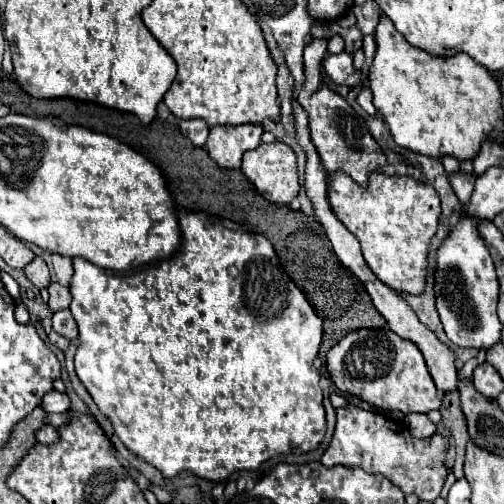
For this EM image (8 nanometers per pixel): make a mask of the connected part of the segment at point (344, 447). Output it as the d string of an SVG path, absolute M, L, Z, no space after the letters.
M348 404L344 408L338 408L336 430L320 462L324 466L342 464L348 468L362 468L368 474L382 474L400 486L404 494L416 494L420 500L434 502L440 496L448 474L448 468L444 466L446 446L448 442L440 436L432 436L428 440L412 438L402 422L388 420L380 414Z

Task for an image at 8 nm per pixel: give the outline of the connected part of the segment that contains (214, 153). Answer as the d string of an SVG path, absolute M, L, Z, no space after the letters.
M262 124L214 126L206 142L208 154L222 168L240 168L242 154L260 144L262 132Z

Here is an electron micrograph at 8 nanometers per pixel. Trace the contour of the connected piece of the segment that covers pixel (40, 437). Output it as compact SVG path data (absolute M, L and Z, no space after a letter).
M51 425L44 426L36 432L36 439L42 444L53 444L59 440L58 431Z

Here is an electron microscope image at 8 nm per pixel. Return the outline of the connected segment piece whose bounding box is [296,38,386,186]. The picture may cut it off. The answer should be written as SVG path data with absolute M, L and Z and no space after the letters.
M314 38L312 44L306 46L306 50L304 50L306 82L298 90L296 100L310 116L310 136L312 136L312 142L320 154L320 160L324 164L326 172L330 172L330 174L346 172L348 176L354 178L354 182L358 182L360 186L366 186L370 174L376 170L382 170L386 166L386 156L380 150L380 146L376 144L376 140L372 138L372 134L368 132L364 118L360 114L356 114L356 110L342 96L332 92L326 86L326 82L322 80L318 62L320 62L320 58L324 58L324 54L326 54L324 38Z

